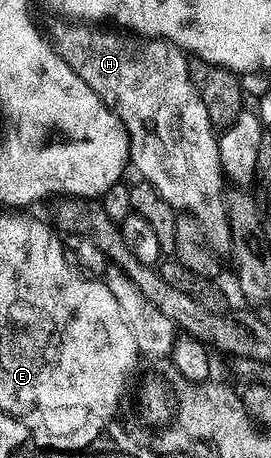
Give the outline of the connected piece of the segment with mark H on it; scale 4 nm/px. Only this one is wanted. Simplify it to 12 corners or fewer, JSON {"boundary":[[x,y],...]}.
{"boundary":[[59,21],[51,45],[119,117],[129,164],[227,228],[225,177],[188,53]]}

